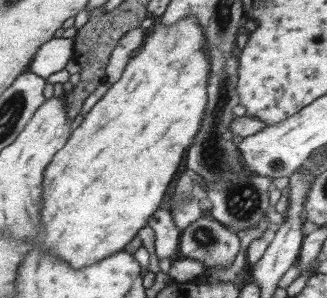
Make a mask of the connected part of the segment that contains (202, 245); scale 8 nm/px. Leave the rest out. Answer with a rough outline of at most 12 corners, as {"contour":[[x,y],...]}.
{"contour":[[204,217],[180,233],[179,255],[227,267],[241,249],[227,226]]}

